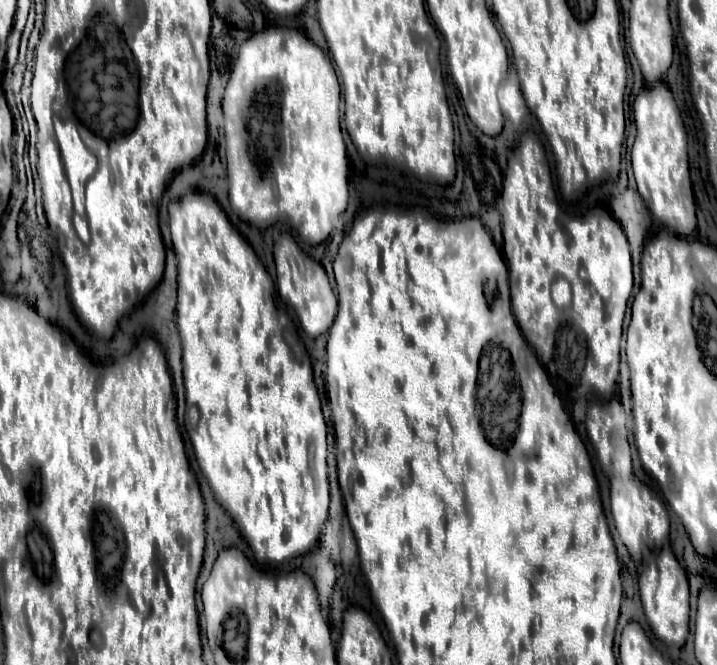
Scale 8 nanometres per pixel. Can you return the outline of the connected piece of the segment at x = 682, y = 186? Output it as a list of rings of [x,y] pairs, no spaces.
[[[665,82],[647,86],[633,102],[633,116],[637,138],[631,150],[631,164],[637,180],[639,194],[649,206],[651,216],[663,226],[677,232],[677,236],[691,236],[697,226],[693,186],[689,178],[687,132],[681,122],[671,88]]]

